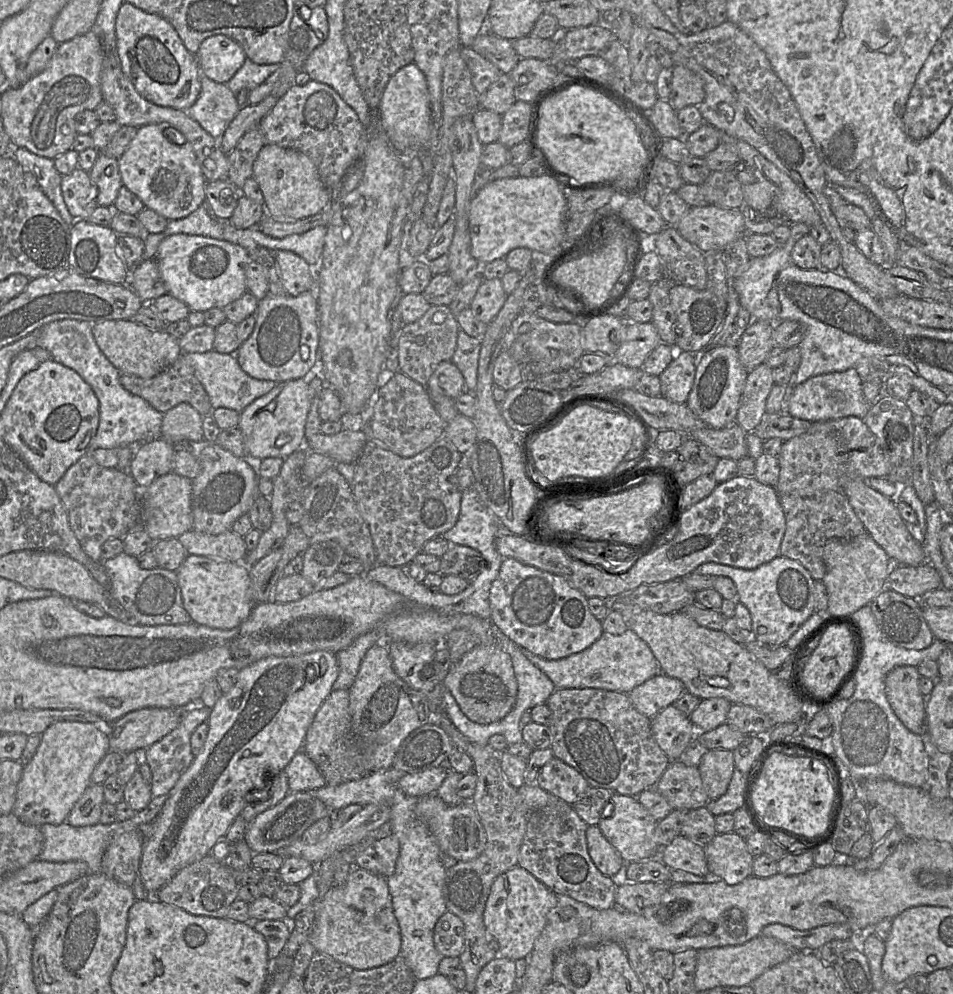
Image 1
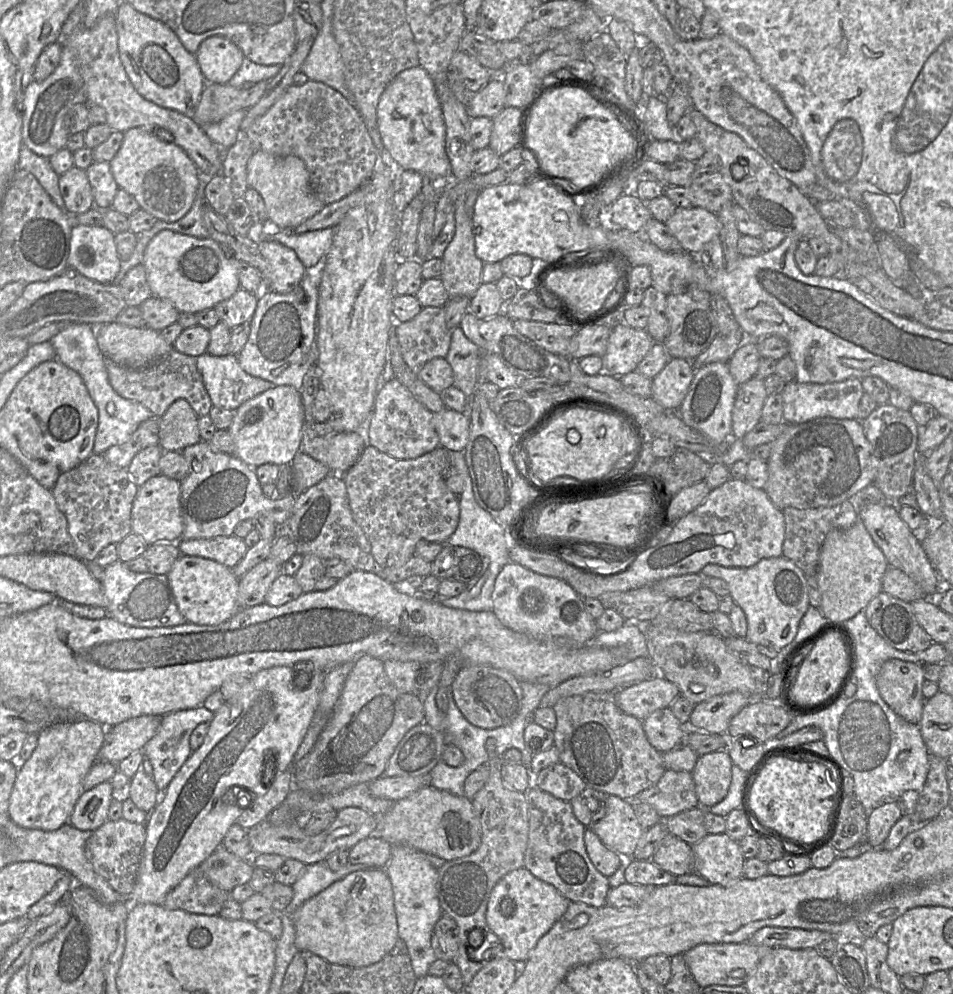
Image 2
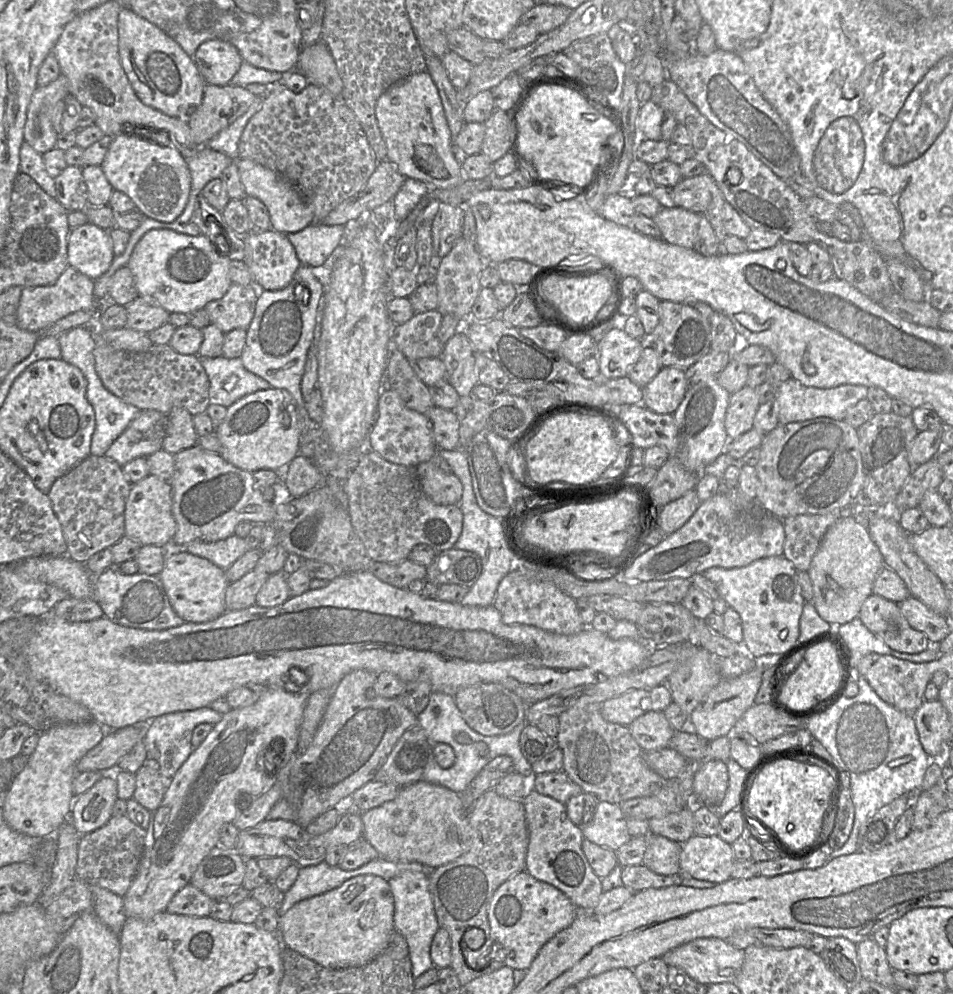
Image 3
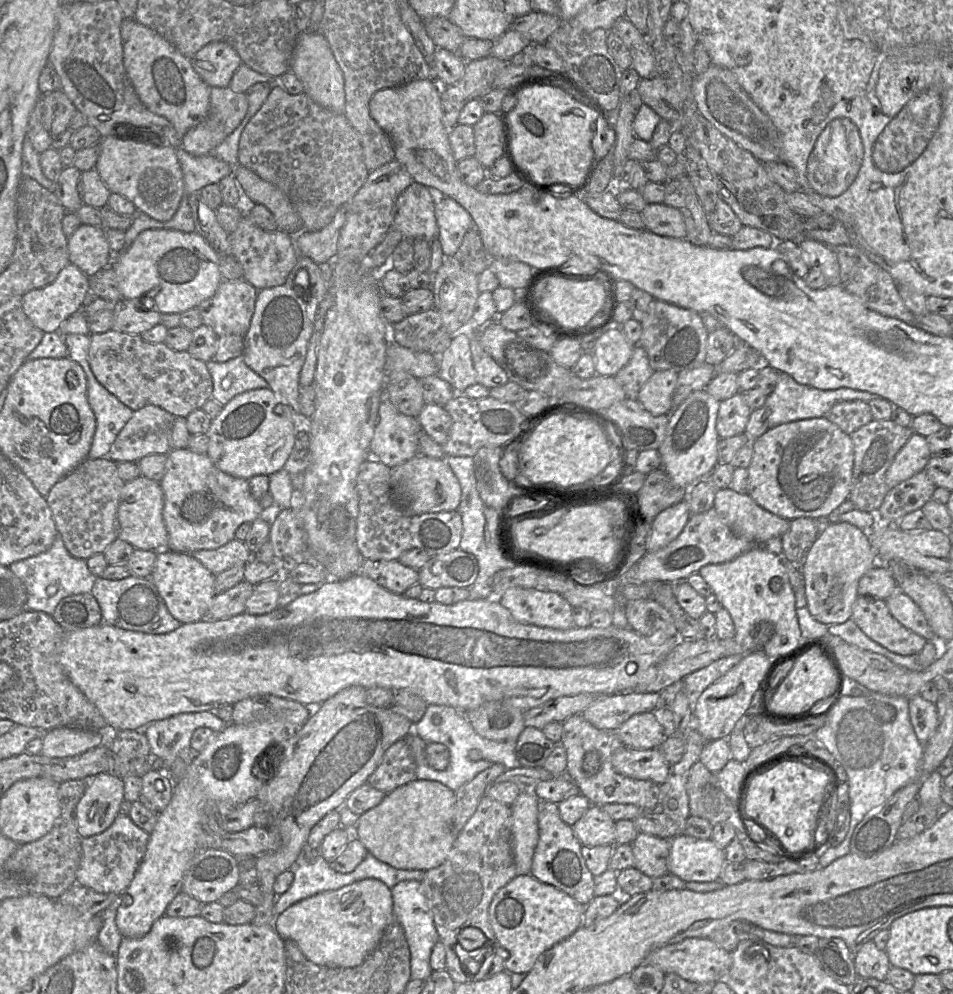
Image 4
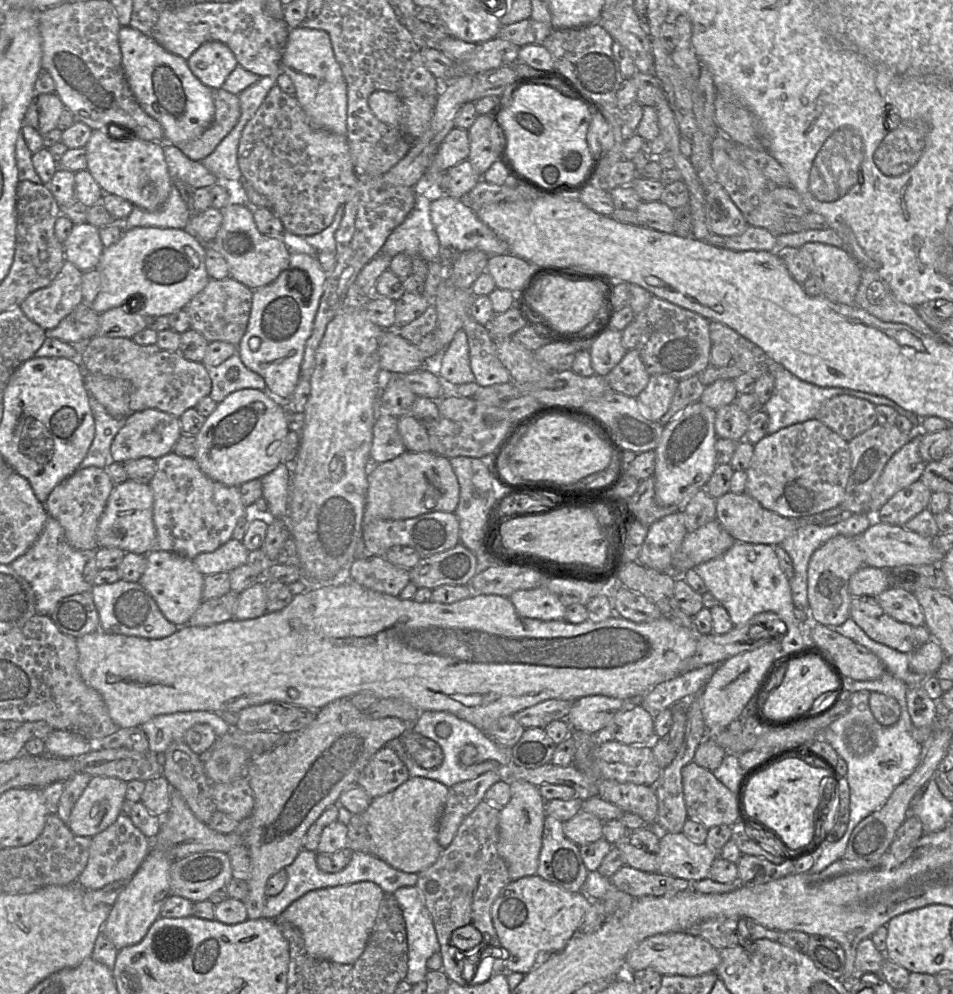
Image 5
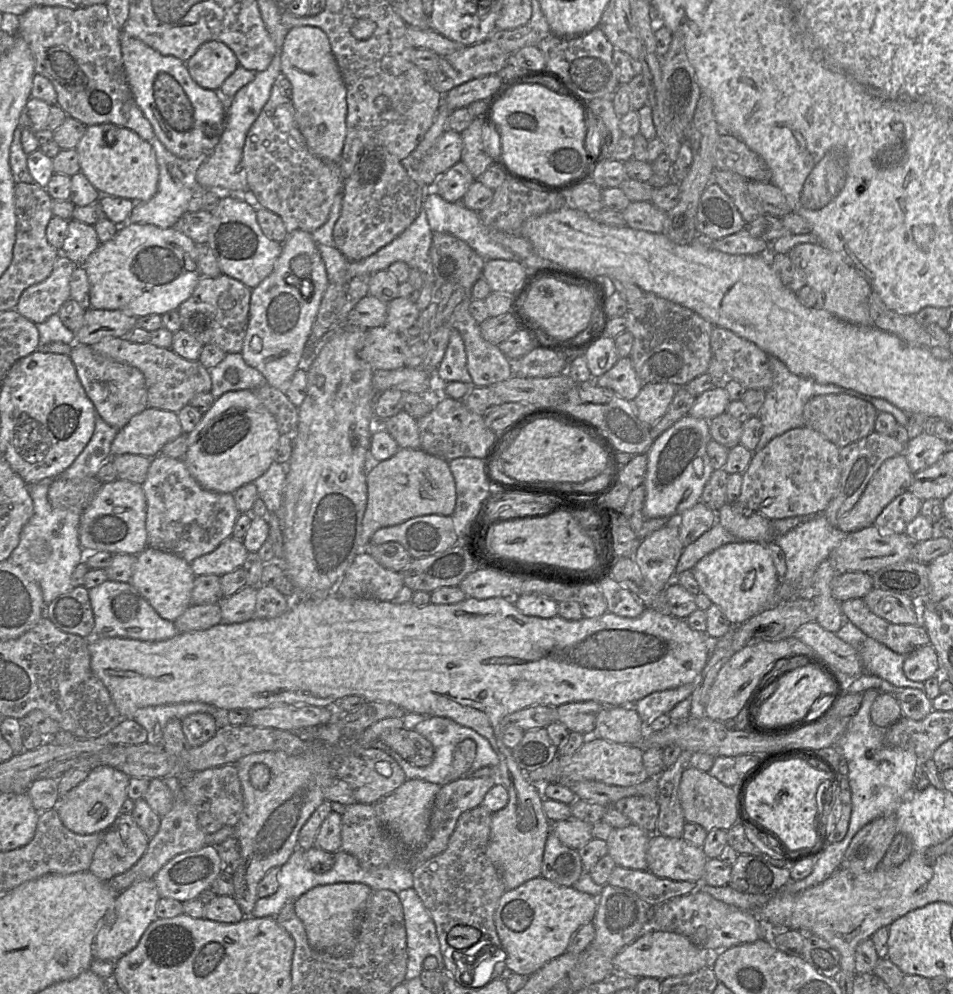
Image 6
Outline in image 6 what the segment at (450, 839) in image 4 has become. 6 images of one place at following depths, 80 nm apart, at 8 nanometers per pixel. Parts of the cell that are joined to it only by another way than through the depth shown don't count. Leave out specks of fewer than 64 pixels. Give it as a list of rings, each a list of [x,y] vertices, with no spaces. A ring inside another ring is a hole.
[[[405,780],[400,787],[373,804],[377,805],[377,814],[386,826],[394,829],[406,844],[419,847],[426,842],[432,807],[440,789],[441,786],[436,783]]]

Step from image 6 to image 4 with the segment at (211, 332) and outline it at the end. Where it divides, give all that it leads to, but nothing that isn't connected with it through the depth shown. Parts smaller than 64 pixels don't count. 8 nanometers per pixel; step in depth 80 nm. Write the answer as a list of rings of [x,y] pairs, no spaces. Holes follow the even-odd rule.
[[[244,279],[223,280],[213,297],[197,308],[203,325],[210,327],[218,337],[245,336],[255,310],[258,290]]]

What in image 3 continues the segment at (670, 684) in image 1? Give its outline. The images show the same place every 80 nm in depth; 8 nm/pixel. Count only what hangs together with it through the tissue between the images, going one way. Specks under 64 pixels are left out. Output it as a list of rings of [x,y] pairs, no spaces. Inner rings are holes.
[[[667,683],[649,690],[634,689],[602,703],[601,714],[611,723],[629,726],[650,711],[665,711],[673,702]]]

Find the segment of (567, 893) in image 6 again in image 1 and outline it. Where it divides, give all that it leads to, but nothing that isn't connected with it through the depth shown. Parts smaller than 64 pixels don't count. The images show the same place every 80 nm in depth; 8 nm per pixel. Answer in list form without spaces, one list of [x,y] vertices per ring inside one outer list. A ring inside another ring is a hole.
[[[515,866],[499,875],[491,886],[483,913],[486,931],[498,944],[497,956],[514,961],[527,958],[556,904],[556,894],[524,868]]]

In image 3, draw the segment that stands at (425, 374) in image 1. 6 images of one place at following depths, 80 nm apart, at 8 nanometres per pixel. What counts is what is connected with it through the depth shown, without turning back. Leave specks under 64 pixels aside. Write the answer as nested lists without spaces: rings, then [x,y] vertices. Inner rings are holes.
[[[436,309],[416,313],[407,322],[394,325],[391,345],[394,345],[408,361],[441,357],[444,343],[438,336],[443,315]]]

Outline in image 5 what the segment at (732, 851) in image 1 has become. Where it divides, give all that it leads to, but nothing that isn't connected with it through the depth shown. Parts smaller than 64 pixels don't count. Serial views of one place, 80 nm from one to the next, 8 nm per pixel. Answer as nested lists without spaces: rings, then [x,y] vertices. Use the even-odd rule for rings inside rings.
[[[660,833],[658,873],[695,882],[708,878],[718,853],[697,844],[684,833]]]

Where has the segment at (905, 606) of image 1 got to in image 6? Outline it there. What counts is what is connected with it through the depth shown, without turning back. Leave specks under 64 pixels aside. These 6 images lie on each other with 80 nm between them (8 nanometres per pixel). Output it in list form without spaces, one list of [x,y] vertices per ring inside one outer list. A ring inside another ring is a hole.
[[[854,598],[844,601],[841,603],[841,609],[847,621],[850,621],[867,636],[884,644],[896,653],[909,655],[918,647],[930,643],[928,633],[922,624],[893,624],[871,612],[863,598]]]

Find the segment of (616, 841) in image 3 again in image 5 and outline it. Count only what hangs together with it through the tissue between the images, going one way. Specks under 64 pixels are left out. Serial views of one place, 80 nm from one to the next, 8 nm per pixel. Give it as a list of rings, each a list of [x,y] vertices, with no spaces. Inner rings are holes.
[[[580,811],[563,823],[563,832],[578,846],[585,846],[603,839],[603,821],[593,814]]]

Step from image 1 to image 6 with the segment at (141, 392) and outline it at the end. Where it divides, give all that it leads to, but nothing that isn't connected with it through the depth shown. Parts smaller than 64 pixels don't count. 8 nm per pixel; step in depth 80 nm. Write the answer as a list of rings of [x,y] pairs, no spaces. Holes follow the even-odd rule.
[[[107,337],[91,345],[91,348],[100,356],[125,363],[137,368],[145,378],[147,389],[148,407],[178,413],[183,407],[189,405],[190,400],[199,393],[209,393],[211,391],[211,378],[209,371],[198,361],[190,361],[176,354],[171,348],[160,348],[149,342],[134,343],[123,337]]]

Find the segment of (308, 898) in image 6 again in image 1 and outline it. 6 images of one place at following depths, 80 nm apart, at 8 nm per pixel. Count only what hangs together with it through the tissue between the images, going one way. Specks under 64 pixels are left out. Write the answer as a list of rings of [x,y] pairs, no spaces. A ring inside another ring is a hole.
[[[356,867],[344,885],[334,885],[316,902],[315,909],[315,925],[308,941],[317,953],[357,970],[376,968],[399,956],[401,935],[386,878]]]

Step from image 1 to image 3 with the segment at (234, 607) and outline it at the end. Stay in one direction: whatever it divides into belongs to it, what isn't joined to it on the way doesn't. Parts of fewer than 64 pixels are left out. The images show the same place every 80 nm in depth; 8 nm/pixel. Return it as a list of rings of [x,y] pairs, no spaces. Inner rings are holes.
[[[183,549],[171,550],[159,577],[173,610],[184,622],[204,623],[226,612],[225,594],[229,582],[225,570],[209,560],[190,554]]]

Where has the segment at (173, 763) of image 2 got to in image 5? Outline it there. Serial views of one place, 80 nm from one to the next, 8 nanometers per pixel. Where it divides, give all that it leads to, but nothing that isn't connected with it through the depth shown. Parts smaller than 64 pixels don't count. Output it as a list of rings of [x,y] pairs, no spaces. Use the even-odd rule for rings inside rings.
[[[186,711],[163,714],[148,720],[139,727],[143,729],[148,737],[149,750],[153,753],[164,753],[171,742],[175,740],[184,740],[186,732],[192,726],[202,723],[210,725],[217,736],[225,734],[232,727],[236,727],[230,726],[218,713],[208,711]]]

